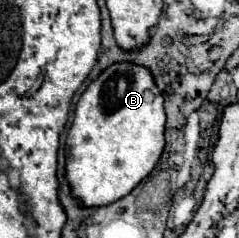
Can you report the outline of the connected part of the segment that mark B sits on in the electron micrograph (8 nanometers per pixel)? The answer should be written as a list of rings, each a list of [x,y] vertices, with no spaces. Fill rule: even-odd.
[[[113,64],[89,84],[75,108],[75,120],[67,134],[67,164],[65,178],[71,186],[71,196],[81,206],[107,206],[127,196],[159,162],[165,147],[166,113],[164,98],[159,94],[151,72],[135,64]]]

